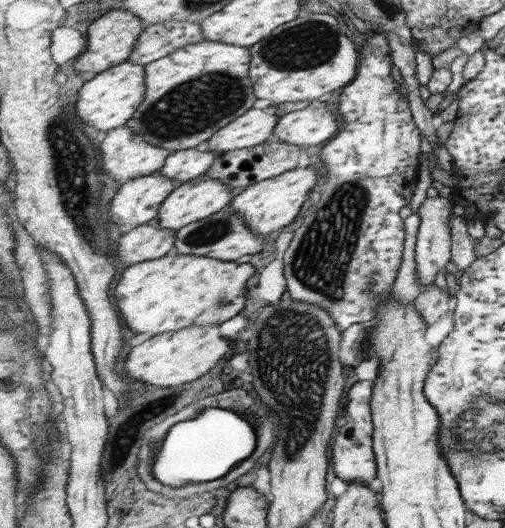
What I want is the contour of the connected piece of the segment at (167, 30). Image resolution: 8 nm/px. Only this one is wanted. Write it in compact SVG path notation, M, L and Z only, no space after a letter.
M182 20L158 22L142 32L129 60L146 66L186 45L204 41L206 34L200 23Z

